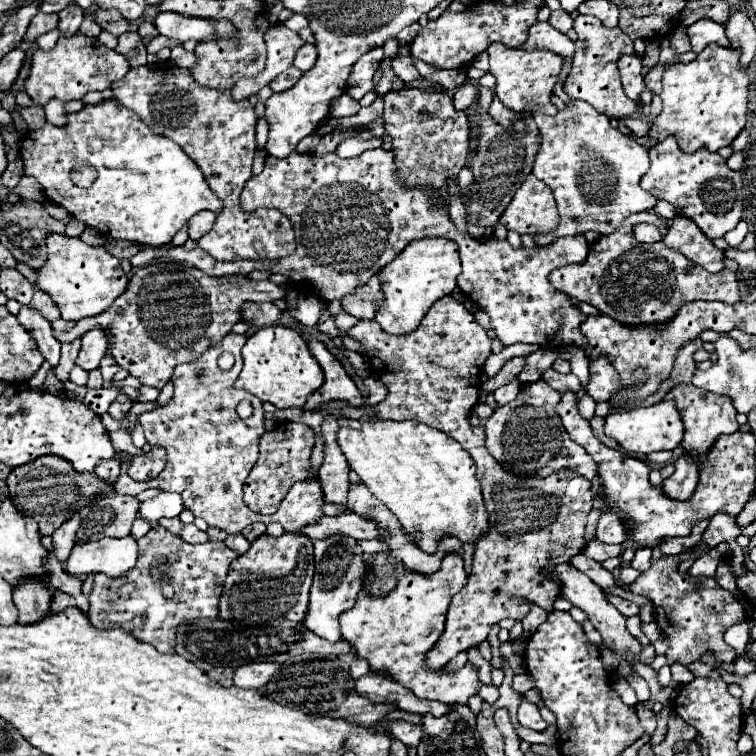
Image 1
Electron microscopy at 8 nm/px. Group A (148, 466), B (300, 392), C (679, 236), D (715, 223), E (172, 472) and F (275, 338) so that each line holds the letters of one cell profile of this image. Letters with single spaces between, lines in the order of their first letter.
A
B F
C
D
E

